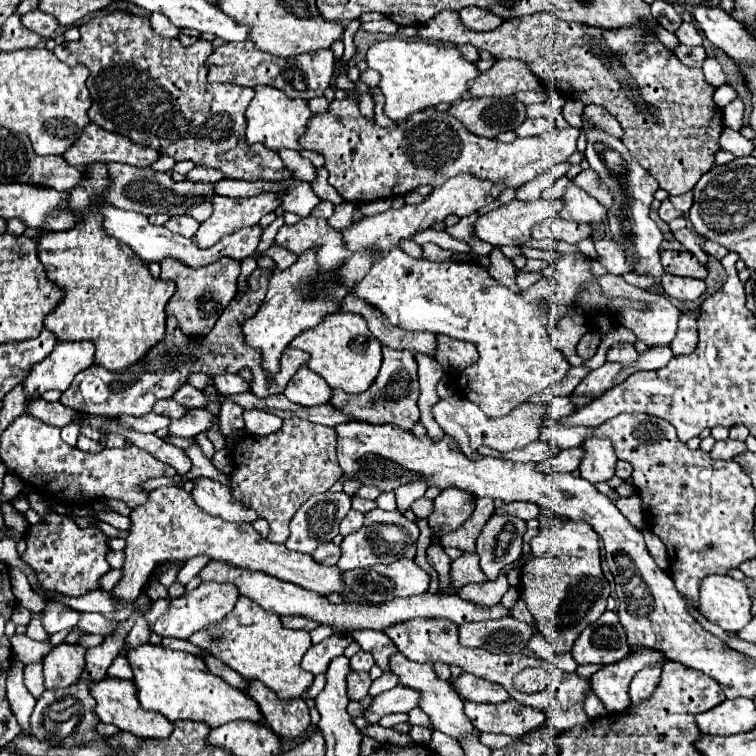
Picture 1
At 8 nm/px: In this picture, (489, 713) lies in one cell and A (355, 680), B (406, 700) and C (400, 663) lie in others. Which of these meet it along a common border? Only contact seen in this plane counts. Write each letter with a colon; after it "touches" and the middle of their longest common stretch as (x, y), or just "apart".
A: apart
B: apart
C: touches (469, 720)

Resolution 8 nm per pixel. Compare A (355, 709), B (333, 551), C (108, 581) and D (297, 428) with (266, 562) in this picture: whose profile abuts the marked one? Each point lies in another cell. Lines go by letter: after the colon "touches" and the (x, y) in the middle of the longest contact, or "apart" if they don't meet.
A: apart
B: touches (322, 562)
C: touches (119, 580)
D: touches (273, 542)

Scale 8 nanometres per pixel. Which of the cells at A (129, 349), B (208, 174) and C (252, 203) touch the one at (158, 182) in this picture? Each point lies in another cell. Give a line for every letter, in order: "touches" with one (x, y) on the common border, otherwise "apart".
A: touches (110, 182)
B: touches (199, 181)
C: touches (212, 210)

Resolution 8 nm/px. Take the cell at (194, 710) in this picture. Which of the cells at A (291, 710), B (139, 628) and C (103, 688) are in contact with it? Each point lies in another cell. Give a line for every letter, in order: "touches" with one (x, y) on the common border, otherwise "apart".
A: touches (257, 705)
B: touches (137, 646)
C: touches (149, 709)

